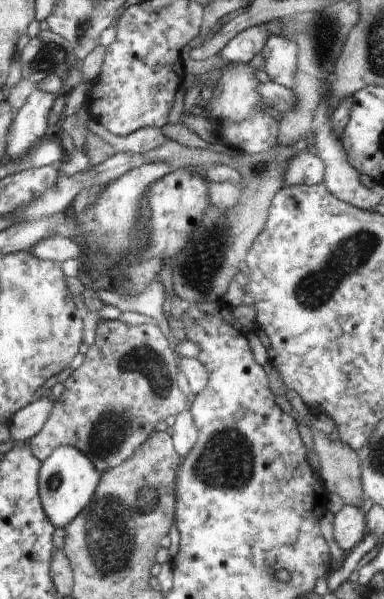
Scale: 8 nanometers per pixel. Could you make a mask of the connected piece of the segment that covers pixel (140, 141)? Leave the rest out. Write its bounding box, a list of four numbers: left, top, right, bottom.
[86,118,171,153]

